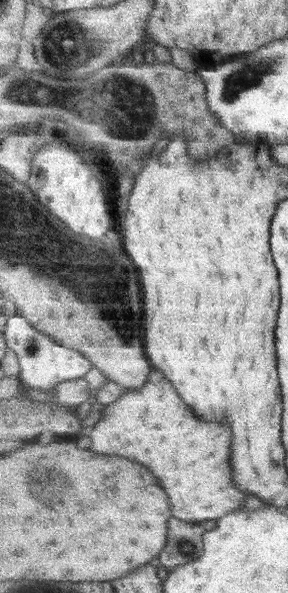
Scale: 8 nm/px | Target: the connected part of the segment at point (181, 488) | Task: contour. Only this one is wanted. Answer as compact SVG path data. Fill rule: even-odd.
M166 377L159 382L148 380L144 385L141 389L127 389L118 402L112 402L102 410L101 418L86 434L93 442L90 449L101 454L117 454L149 466L149 470L161 478L165 490L169 490L169 498L173 498L174 517L185 522L217 521L231 511L241 509L248 492L239 490L232 479L233 431L230 422L209 422L200 418Z

